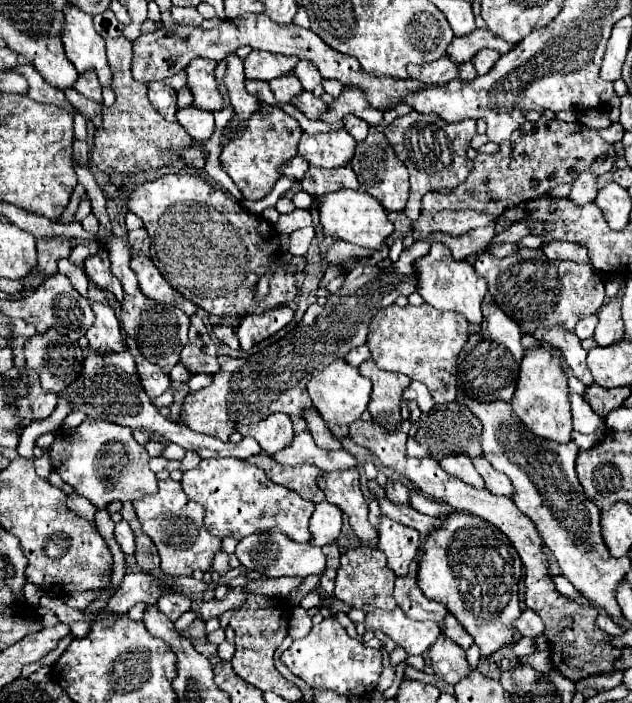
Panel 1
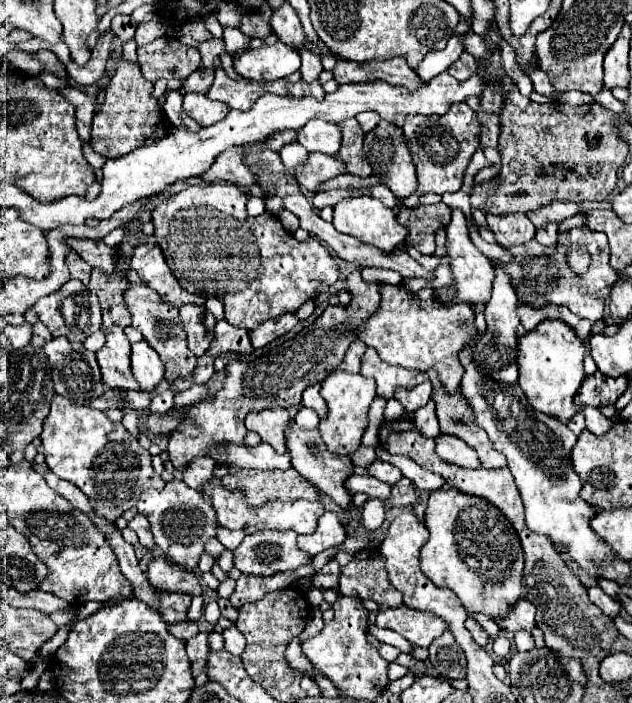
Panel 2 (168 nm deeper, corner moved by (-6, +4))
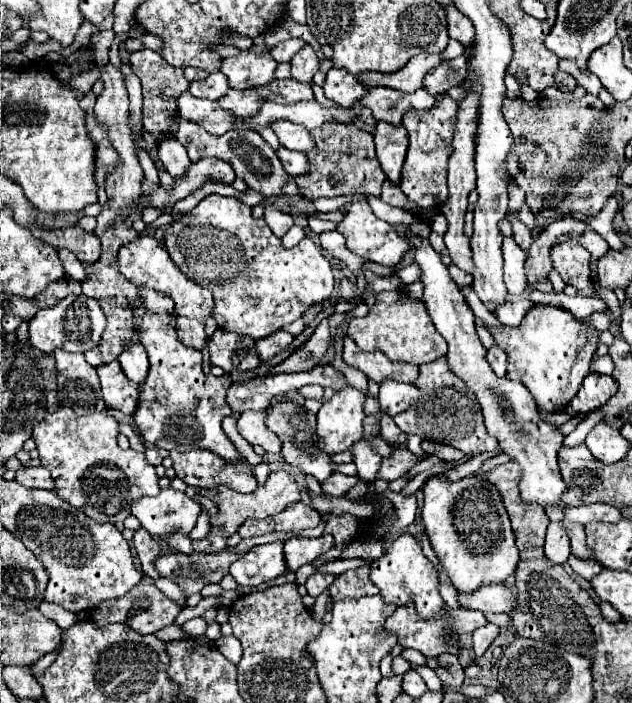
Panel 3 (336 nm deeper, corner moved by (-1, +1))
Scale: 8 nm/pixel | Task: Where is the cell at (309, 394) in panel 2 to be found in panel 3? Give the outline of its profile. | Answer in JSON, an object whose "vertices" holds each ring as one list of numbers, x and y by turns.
{"vertices":[[304,385,300,389,300,395,302,397,308,397,308,399,316,399,316,401,322,401,322,395,324,395,324,387,320,385]]}

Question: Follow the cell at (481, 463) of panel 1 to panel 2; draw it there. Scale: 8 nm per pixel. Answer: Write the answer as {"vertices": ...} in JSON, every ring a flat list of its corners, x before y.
{"vertices":[[429,370,427,378,433,384,433,402,437,406,437,420,441,424,441,434,451,434,469,444,481,460,483,468,501,468,507,466,507,460,501,452,493,450,493,444,483,428,475,424,473,408,463,398,461,390,447,392,441,386,437,370]]}

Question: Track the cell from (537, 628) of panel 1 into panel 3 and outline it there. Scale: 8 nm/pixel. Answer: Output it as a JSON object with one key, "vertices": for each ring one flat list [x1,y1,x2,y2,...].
{"vertices":[[488,585,470,595,458,595,458,603,482,613,512,613,512,609,518,609,518,601,506,585]]}

